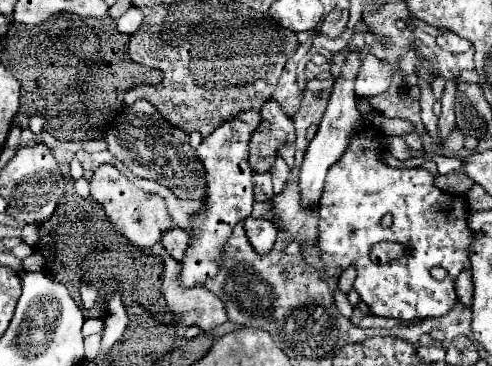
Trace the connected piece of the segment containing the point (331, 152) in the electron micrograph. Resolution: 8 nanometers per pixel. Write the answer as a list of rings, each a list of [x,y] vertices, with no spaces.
[[[352,51],[346,57],[342,73],[334,83],[334,93],[332,93],[328,109],[322,117],[320,129],[318,129],[316,137],[310,141],[308,151],[304,155],[304,163],[300,167],[300,189],[302,189],[302,201],[304,201],[304,205],[308,205],[308,209],[320,201],[328,167],[332,167],[332,163],[336,163],[340,159],[340,155],[348,147],[348,139],[352,139],[352,131],[356,131],[356,127],[360,127],[360,123],[364,123],[360,111],[356,109],[356,93],[354,93],[354,81],[356,81],[358,69],[360,69],[360,51]]]

